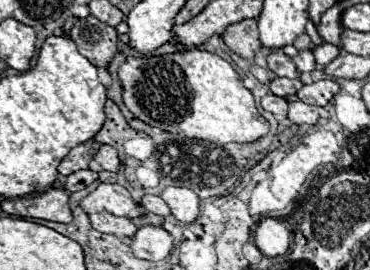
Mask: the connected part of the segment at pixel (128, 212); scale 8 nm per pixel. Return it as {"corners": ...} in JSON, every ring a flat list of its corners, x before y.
{"corners":[[100,184,94,192,80,200,80,208,86,214,110,212,114,216,134,216,136,204,130,192,120,184]]}

